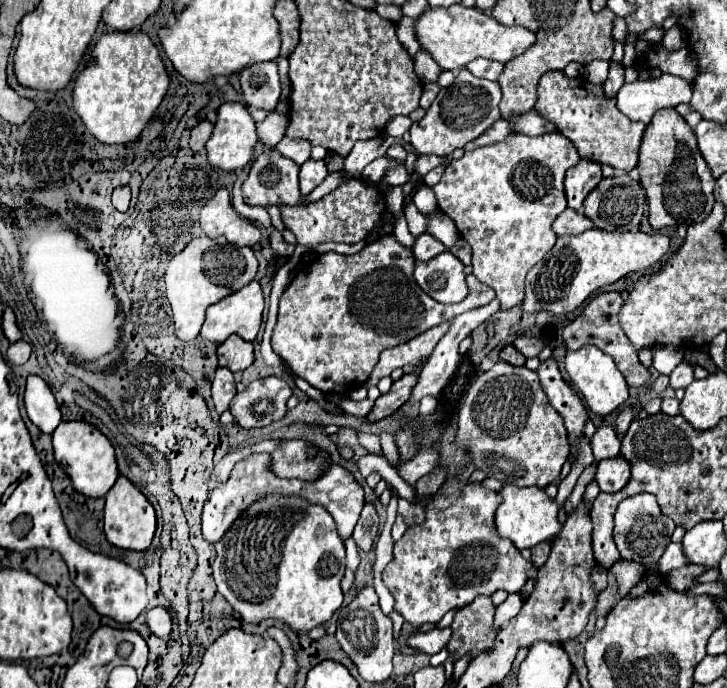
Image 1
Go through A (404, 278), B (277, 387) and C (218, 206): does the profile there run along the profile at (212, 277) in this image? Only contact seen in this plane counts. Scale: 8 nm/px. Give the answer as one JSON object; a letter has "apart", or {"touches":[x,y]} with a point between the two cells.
{"A":"apart","B":"apart","C":{"touches":[228,241]}}

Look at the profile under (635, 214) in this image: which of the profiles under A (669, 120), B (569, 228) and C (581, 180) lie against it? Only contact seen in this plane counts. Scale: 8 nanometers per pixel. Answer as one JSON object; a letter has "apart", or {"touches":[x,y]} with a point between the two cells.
{"A":{"touches":[645,196]},"B":{"touches":[589,218]},"C":{"touches":[590,192]}}

